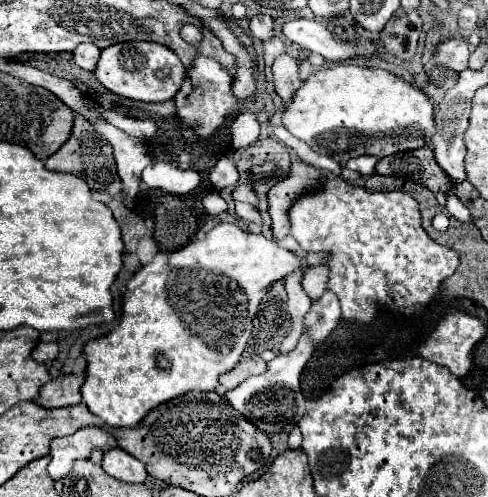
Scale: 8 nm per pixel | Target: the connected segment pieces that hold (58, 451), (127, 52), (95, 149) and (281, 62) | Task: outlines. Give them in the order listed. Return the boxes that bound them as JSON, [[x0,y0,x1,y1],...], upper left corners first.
[[48,425,116,481],[94,41,186,103],[44,115,122,197],[272,53,302,105]]

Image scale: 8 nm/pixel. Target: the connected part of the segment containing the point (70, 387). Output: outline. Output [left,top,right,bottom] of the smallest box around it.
[36,373,84,407]

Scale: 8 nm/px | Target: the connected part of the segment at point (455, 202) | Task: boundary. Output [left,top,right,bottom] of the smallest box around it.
[446,195,472,221]

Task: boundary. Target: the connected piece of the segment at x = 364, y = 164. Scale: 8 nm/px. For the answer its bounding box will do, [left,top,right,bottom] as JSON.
[344,155,378,175]

